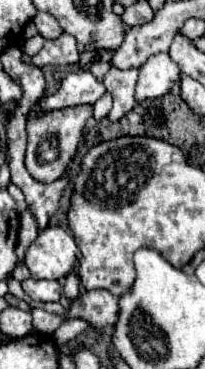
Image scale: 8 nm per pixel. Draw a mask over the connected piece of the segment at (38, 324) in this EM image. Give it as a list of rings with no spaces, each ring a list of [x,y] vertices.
[[[33,308],[31,314],[33,314],[35,330],[43,332],[43,334],[53,334],[59,328],[59,324],[65,320],[63,316],[48,313],[41,308]]]

